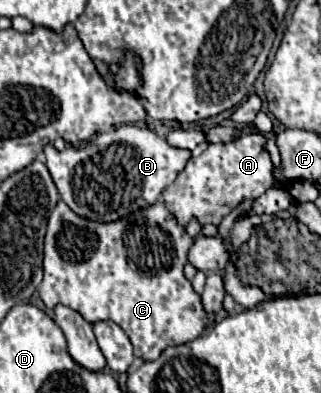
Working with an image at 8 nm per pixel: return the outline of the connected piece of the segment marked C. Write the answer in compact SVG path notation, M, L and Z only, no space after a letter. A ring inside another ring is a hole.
M58 200L48 218L48 232L44 242L44 280L38 286L38 292L48 308L54 308L56 304L70 306L72 310L78 310L90 324L98 320L116 322L128 334L136 358L156 360L164 348L192 342L194 338L202 336L208 326L202 300L192 290L192 284L182 272L184 264L188 262L188 250L192 244L194 238L188 236L184 226L174 222L174 216L166 210L166 206L162 206L160 200L146 210L138 210L138 214L130 214L130 218L118 218L118 222L94 222L82 218L74 214L66 202ZM128 232L130 244L134 244L134 264L128 260Z

